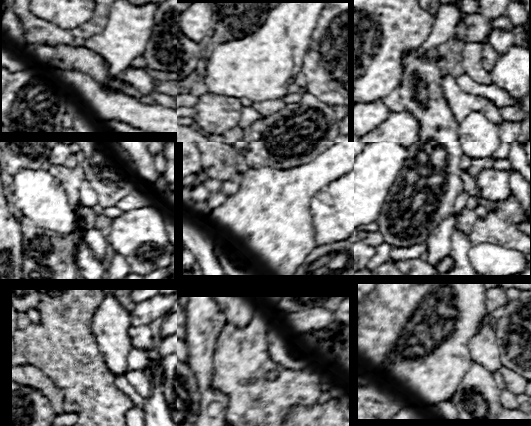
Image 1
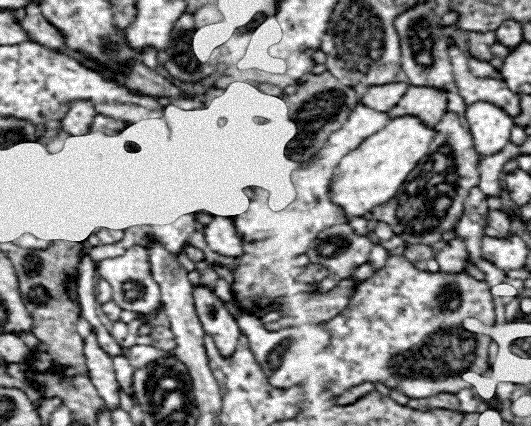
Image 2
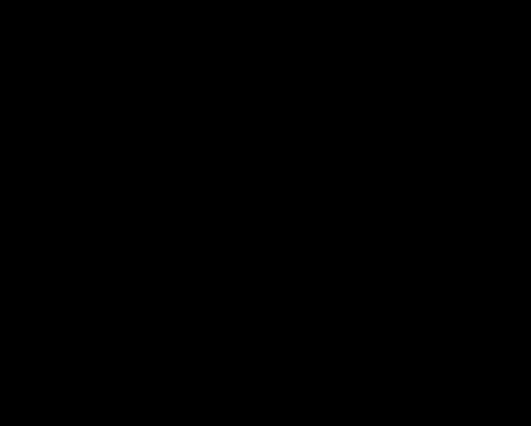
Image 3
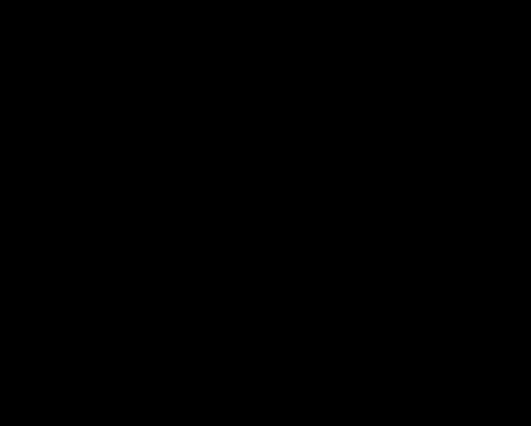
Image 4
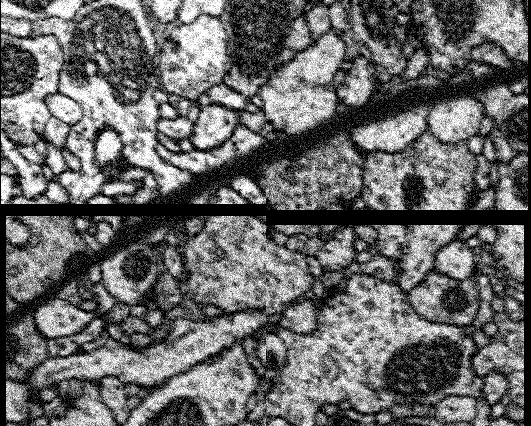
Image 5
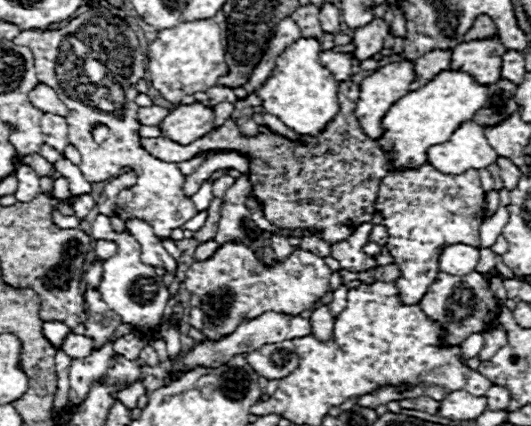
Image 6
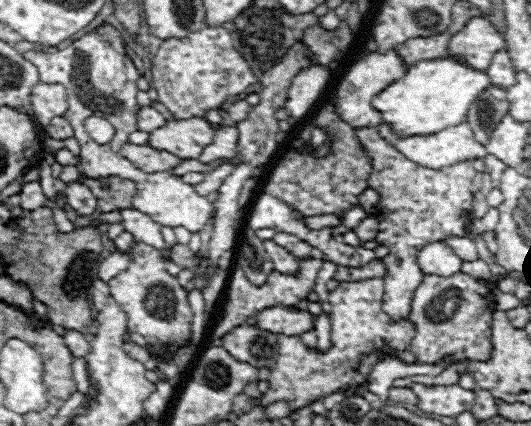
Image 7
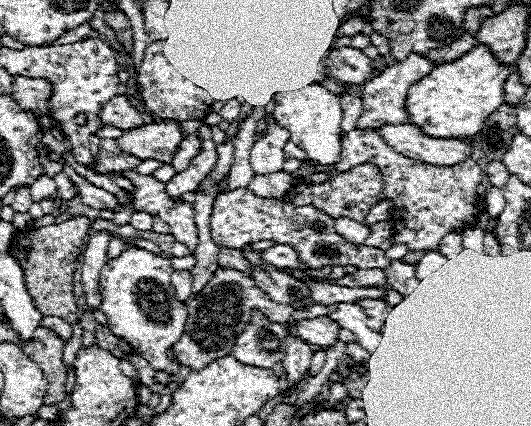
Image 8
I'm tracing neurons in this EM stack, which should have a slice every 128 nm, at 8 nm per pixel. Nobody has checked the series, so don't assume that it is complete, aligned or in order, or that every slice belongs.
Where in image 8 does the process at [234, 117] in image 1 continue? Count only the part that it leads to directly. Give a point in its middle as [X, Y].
[159, 141]

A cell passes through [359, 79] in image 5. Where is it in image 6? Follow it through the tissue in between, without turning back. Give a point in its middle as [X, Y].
[339, 64]

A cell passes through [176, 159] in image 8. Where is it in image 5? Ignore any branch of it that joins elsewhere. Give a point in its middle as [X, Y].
[253, 121]

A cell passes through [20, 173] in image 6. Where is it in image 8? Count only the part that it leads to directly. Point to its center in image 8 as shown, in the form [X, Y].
[22, 203]

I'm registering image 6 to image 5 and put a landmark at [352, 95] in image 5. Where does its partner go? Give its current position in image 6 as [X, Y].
[342, 71]

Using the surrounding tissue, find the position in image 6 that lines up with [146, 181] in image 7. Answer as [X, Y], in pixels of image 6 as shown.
[136, 176]

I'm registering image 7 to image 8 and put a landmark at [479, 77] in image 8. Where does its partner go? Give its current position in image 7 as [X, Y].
[466, 70]

